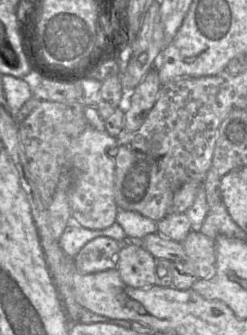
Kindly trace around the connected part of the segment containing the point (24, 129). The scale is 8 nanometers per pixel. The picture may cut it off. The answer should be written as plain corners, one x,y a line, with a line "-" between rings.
42,100
19,123
19,139
44,203
48,205
53,200
64,168
74,167
78,175
69,190
71,217
85,228
103,230
116,222
119,210
114,197
117,137
90,126
85,107
81,101

